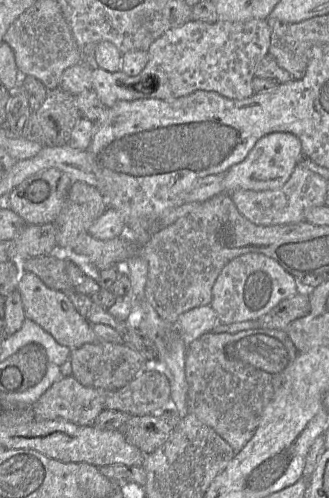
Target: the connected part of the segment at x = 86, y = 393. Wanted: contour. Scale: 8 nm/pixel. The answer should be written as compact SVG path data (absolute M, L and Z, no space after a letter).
M72 375L62 377L33 405L35 419L64 419L76 425L94 425L95 419L105 409L105 401L108 392L112 391L84 386Z

